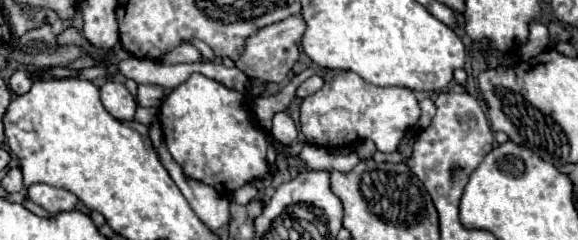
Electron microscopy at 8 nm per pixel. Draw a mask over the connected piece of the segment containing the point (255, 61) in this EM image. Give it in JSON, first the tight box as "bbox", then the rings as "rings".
{"bbox":[234,16,304,82],"rings":[[[292,16],[282,22],[260,28],[256,34],[244,40],[242,54],[234,62],[236,68],[240,68],[248,78],[262,78],[266,82],[282,82],[286,74],[292,70],[294,62],[298,60],[298,54],[300,54],[298,42],[302,38],[302,32],[304,32],[304,20],[300,16]]]}

